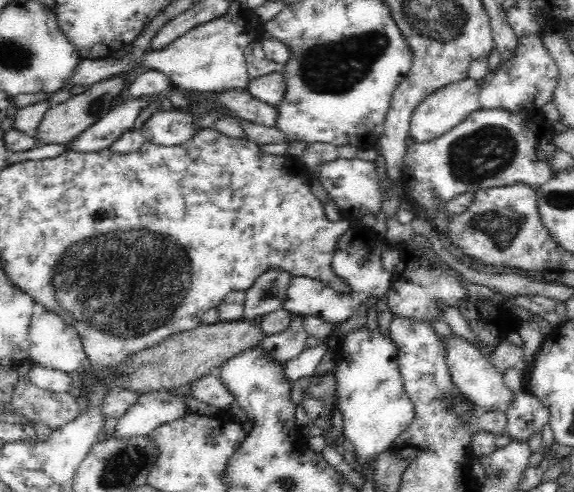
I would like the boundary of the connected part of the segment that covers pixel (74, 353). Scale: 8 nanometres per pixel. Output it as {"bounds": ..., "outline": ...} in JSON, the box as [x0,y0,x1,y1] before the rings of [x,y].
{"bounds":[29,314,85,374],"outline":[[[34,314],[30,321],[29,339],[32,363],[70,374],[81,371],[85,352],[80,335],[56,314]]]}

